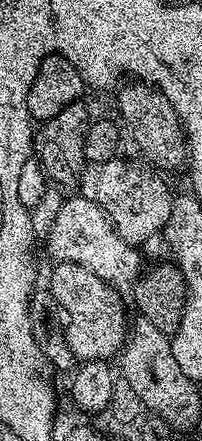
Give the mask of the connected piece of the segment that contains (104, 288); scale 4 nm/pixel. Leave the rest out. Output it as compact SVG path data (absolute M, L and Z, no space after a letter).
M59 262L54 265L51 272L51 283L49 289L56 305L63 307L63 312L67 315L67 328L65 335L67 344L72 348L78 361L84 360L105 360L110 361L118 357L123 351L123 345L127 343L129 335L129 319L127 312L123 309L123 300L118 296L116 289L112 285L106 284L97 274L85 270L85 266L74 264L73 262Z

